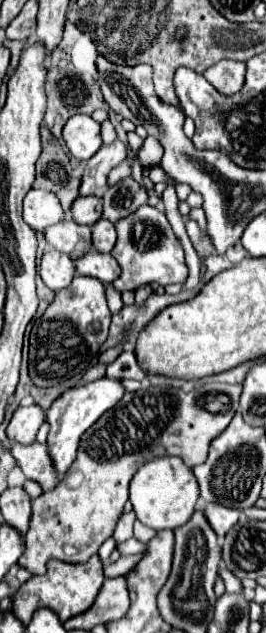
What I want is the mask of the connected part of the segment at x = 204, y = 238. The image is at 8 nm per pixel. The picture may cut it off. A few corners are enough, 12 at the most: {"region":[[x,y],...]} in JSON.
{"region":[[193,219],[185,229],[197,253],[209,257],[213,253],[209,235],[201,233]]}

